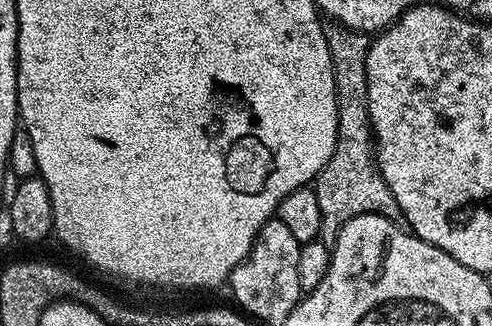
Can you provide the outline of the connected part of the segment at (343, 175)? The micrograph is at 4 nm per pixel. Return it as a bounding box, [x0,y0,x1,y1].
[315,23,405,251]

